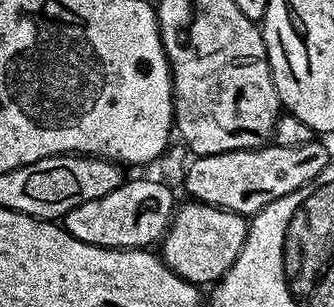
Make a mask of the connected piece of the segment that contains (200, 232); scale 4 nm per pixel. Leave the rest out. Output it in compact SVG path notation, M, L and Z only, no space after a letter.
M198 202L180 203L171 218L171 225L161 241L161 259L181 278L196 286L214 285L237 262L241 246L245 246L248 217Z

